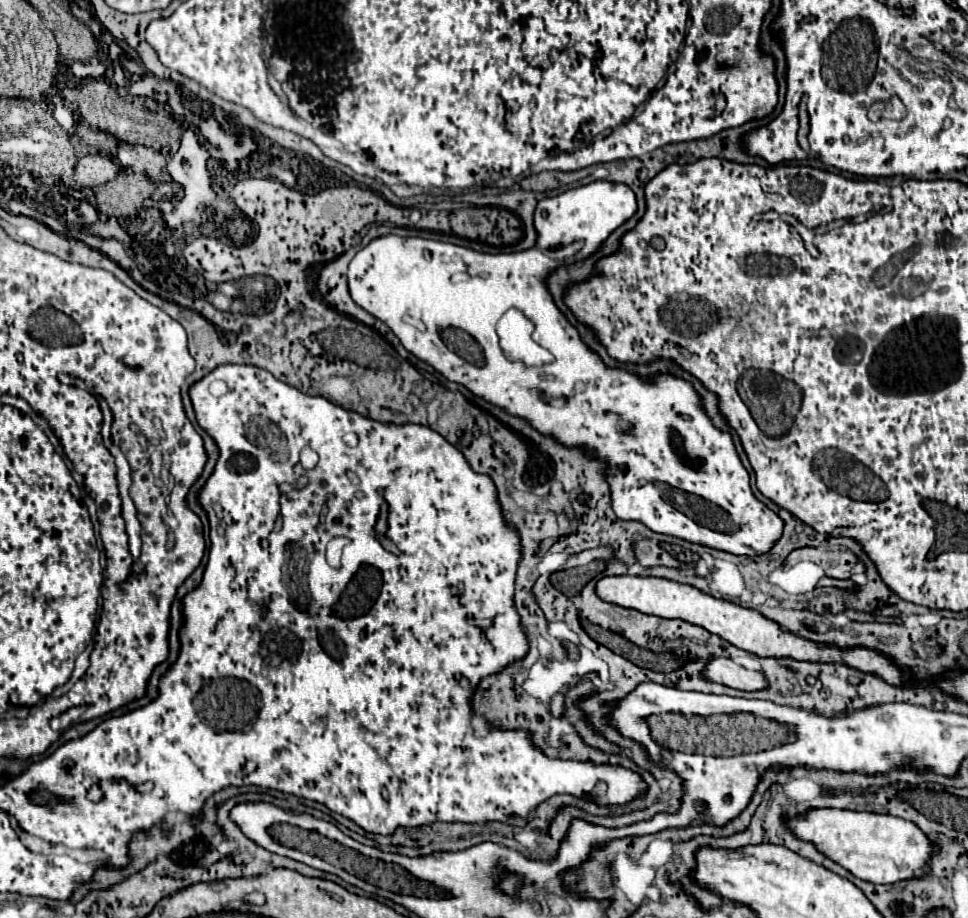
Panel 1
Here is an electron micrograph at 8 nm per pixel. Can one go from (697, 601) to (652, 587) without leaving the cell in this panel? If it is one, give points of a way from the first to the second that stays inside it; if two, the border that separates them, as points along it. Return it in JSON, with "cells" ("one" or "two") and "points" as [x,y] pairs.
{"cells":"one","points":[[665,601]]}

